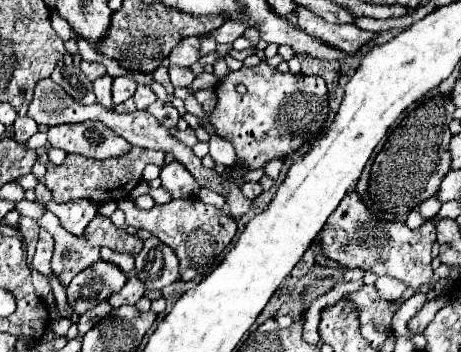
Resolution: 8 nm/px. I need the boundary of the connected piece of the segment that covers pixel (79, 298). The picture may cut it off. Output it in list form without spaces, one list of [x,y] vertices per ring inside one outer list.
[[[104,260],[96,262],[78,272],[74,280],[68,284],[66,288],[68,302],[74,308],[74,312],[84,314],[98,306],[108,296],[112,296],[114,292],[120,292],[126,280],[128,276],[116,264]]]

